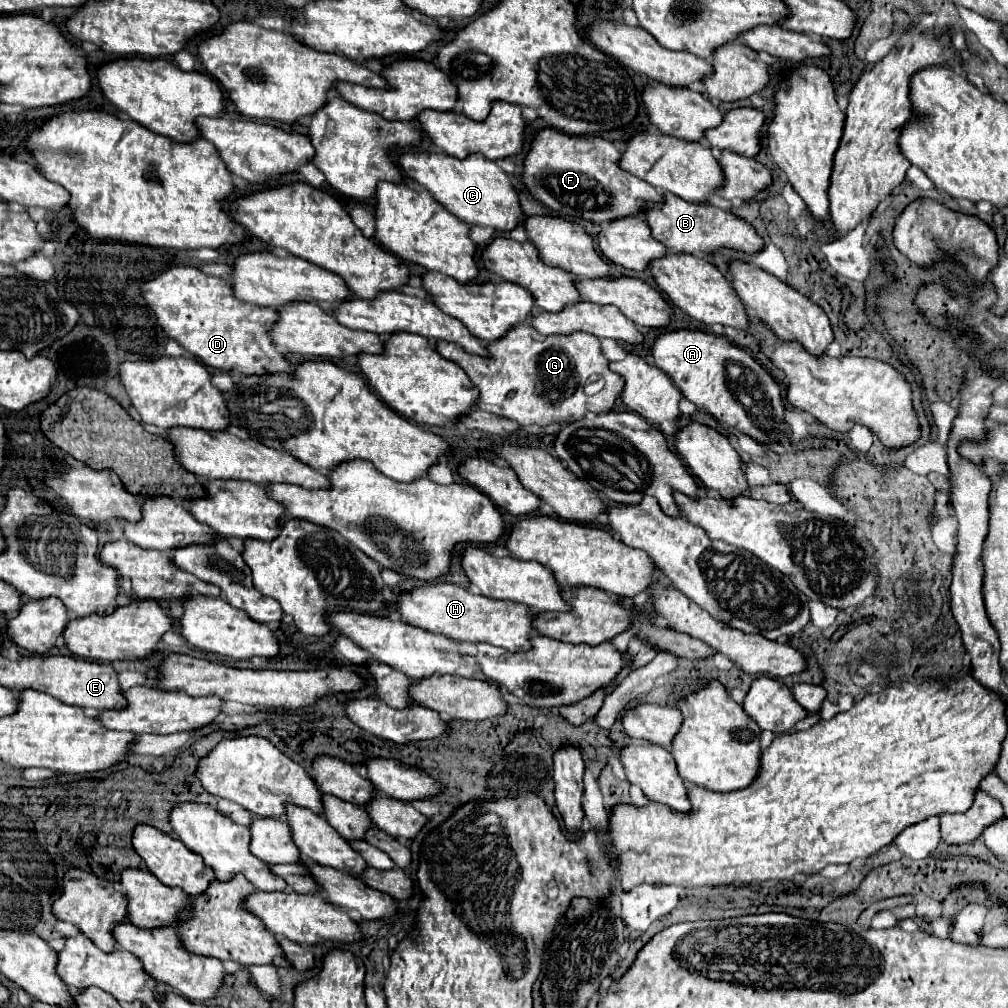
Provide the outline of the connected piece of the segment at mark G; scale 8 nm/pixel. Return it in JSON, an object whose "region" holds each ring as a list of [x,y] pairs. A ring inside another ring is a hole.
{"region":[[[520,323],[504,337],[486,345],[488,357],[466,353],[462,347],[444,341],[436,341],[436,351],[460,365],[472,379],[472,385],[480,391],[476,407],[512,419],[518,425],[566,425],[568,421],[582,419],[588,411],[610,411],[624,385],[622,379],[610,371],[608,359],[600,353],[598,337],[582,331],[570,335],[540,335],[528,323]],[[592,373],[602,375],[606,385],[600,393],[586,395],[584,383]]]}

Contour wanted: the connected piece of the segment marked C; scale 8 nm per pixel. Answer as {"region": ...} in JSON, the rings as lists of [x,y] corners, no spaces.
{"region":[[[410,149],[400,151],[396,159],[400,169],[412,181],[422,185],[440,205],[444,205],[460,221],[510,231],[524,219],[510,177],[494,161],[482,157],[480,153],[472,153],[464,159],[458,159],[446,153],[418,153]]]}

